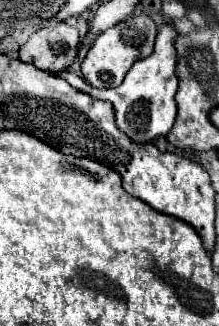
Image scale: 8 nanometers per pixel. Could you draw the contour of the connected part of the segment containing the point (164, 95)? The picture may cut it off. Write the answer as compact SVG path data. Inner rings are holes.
M162 27L156 37L154 53L142 61L136 61L130 67L128 75L124 77L122 85L116 89L86 87L86 81L82 81L78 75L68 73L68 71L58 73L58 75L68 79L80 91L88 91L96 99L110 101L114 107L116 127L120 127L120 131L124 131L128 135L128 139L132 139L132 143L152 143L158 137L166 137L176 121L176 101L174 101L174 95L178 89L178 79L174 73L174 67L176 67L174 39L176 39L176 35L178 35L178 31L174 27Z

